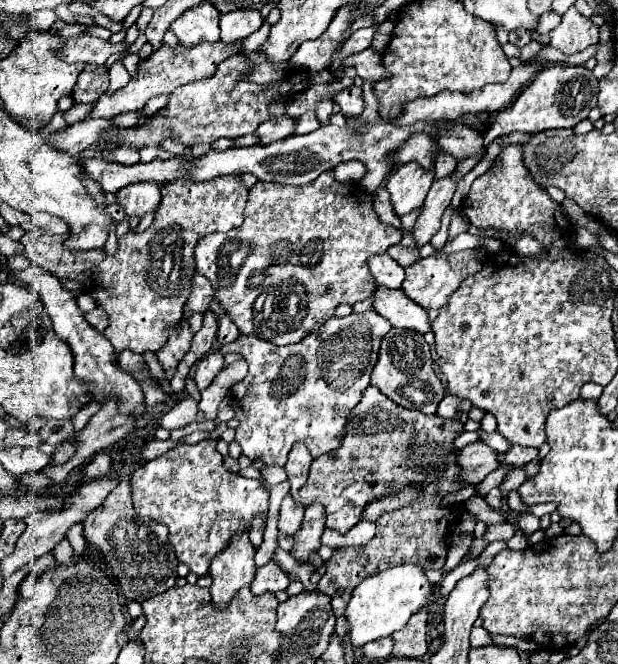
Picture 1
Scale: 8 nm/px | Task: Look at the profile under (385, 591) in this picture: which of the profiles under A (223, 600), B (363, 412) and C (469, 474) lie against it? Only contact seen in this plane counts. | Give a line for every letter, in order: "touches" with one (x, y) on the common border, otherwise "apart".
A: apart
B: touches (375, 574)
C: apart

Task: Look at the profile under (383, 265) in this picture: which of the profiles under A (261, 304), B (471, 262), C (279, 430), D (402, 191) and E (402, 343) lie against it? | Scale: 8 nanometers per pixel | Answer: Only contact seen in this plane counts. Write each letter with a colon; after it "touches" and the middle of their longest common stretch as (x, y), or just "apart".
A: touches (369, 268)
B: touches (404, 278)
C: apart
D: apart
E: apart

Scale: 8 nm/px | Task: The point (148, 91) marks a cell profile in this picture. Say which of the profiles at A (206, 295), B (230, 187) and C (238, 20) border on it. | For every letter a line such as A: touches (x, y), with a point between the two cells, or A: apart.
A: apart
B: apart
C: touches (230, 42)

